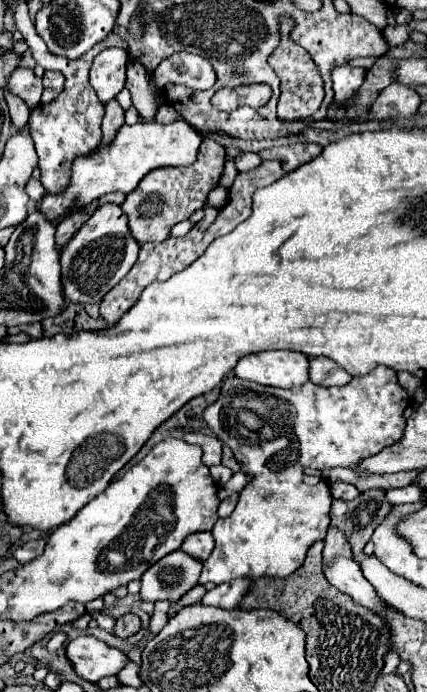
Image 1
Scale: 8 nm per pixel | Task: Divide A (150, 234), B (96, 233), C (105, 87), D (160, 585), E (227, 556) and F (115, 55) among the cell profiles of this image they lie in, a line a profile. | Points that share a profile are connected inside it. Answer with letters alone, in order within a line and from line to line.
A
B
C F
D
E

